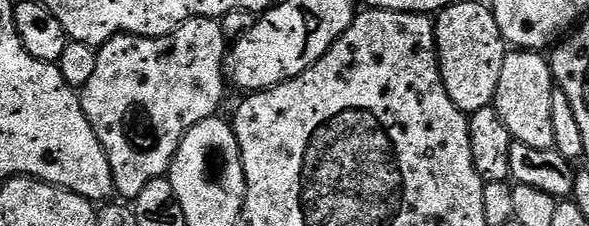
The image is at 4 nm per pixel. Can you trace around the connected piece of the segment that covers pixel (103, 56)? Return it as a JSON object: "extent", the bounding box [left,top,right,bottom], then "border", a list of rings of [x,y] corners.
{"extent":[78,16,226,202],"border":[[[199,16],[193,20],[187,20],[185,24],[181,24],[179,28],[172,31],[169,36],[126,36],[121,34],[100,45],[96,53],[94,74],[90,74],[90,82],[86,82],[84,87],[79,89],[78,95],[82,110],[94,130],[98,142],[104,147],[104,153],[110,162],[112,187],[117,197],[131,202],[138,194],[142,194],[142,186],[146,186],[146,182],[161,179],[171,169],[172,159],[176,157],[176,151],[182,137],[198,122],[217,115],[221,111],[219,108],[220,103],[224,100],[224,84],[226,85],[226,77],[224,75],[226,44],[224,48],[224,32],[220,29],[220,26],[222,26],[220,20],[211,20],[210,18]]]}

